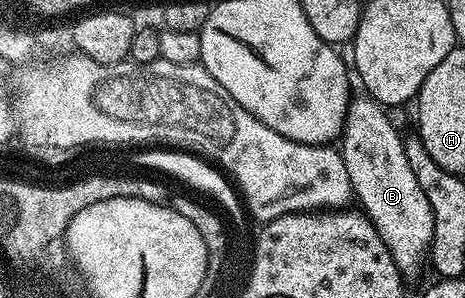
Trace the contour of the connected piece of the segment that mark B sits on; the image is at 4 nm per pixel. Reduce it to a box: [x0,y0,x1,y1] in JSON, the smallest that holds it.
[341,93,433,277]

